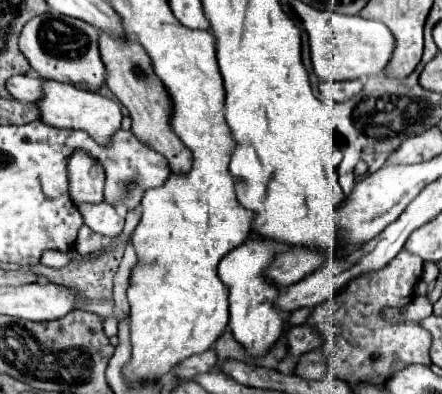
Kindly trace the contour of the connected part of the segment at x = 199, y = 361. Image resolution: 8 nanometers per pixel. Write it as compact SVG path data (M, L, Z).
M210 348L210 350L202 352L202 354L190 356L190 358L184 360L180 366L176 366L174 372L176 372L178 378L192 378L192 376L196 376L196 374L210 372L210 370L214 368L216 360L218 360L218 358L216 358L216 350Z

